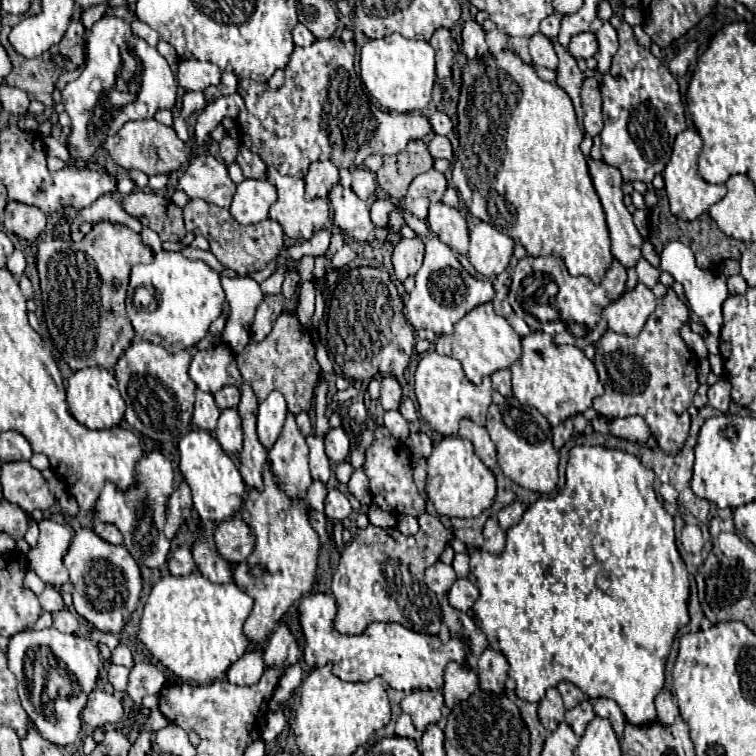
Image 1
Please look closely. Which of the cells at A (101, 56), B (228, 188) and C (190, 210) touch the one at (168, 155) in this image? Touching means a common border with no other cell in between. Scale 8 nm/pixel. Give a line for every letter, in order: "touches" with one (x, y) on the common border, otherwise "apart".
A: touches (123, 125)
B: touches (188, 162)
C: apart

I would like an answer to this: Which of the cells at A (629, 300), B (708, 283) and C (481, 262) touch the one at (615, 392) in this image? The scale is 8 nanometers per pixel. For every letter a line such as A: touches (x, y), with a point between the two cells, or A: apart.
A: touches (641, 328)
B: touches (687, 305)
C: apart

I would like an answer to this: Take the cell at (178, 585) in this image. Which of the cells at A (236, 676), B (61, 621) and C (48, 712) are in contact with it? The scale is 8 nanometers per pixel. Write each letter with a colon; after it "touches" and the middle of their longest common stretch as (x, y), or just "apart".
A: touches (236, 661)
B: apart
C: apart

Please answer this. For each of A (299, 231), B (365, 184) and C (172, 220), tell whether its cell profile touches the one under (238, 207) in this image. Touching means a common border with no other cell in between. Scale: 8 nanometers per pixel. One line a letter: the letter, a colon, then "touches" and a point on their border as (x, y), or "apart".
A: touches (276, 192)
B: apart
C: apart

